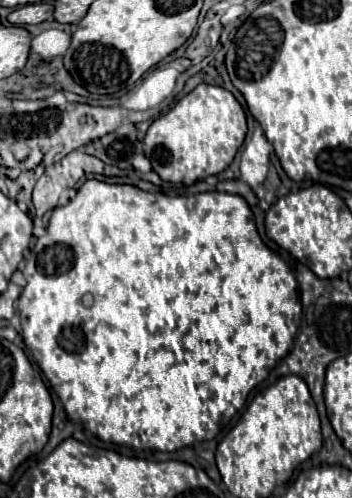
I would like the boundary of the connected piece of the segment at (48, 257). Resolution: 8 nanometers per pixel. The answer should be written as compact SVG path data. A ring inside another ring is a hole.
M88 179L78 189L76 197L68 201L68 205L56 207L52 211L46 235L38 239L32 253L34 261L26 259L26 287L18 299L24 343L34 361L48 377L52 389L58 391L66 415L104 441L173 452L196 441L214 439L222 425L230 421L238 409L244 407L248 393L268 377L276 361L282 359L294 343L302 315L298 281L292 269L270 247L266 247L256 231L252 211L246 199L240 195L206 191L190 197L183 194L171 196L162 191L142 191L134 185L114 185L98 179Z

